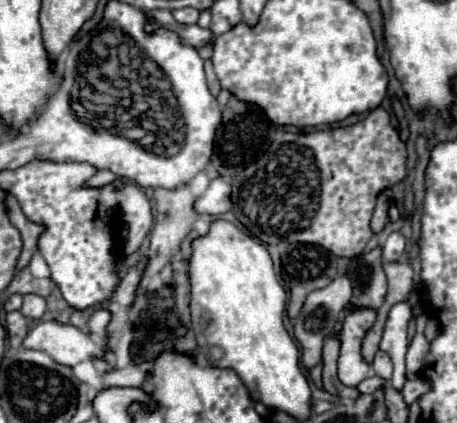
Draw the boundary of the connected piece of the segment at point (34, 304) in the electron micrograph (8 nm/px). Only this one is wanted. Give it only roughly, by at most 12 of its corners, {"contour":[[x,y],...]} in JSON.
{"contour":[[29,293],[23,297],[21,313],[41,319],[45,297]]}

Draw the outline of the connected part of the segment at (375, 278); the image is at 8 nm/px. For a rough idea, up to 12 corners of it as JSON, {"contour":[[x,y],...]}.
{"contour":[[379,247],[351,259],[351,307],[379,309],[387,279]]}

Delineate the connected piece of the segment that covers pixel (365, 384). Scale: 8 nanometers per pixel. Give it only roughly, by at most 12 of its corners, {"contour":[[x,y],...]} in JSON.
{"contour":[[377,375],[359,383],[361,393],[375,393],[387,385]]}

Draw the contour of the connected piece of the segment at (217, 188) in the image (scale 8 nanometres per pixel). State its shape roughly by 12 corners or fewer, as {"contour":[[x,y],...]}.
{"contour":[[219,177],[195,201],[197,213],[227,213],[231,187]]}

